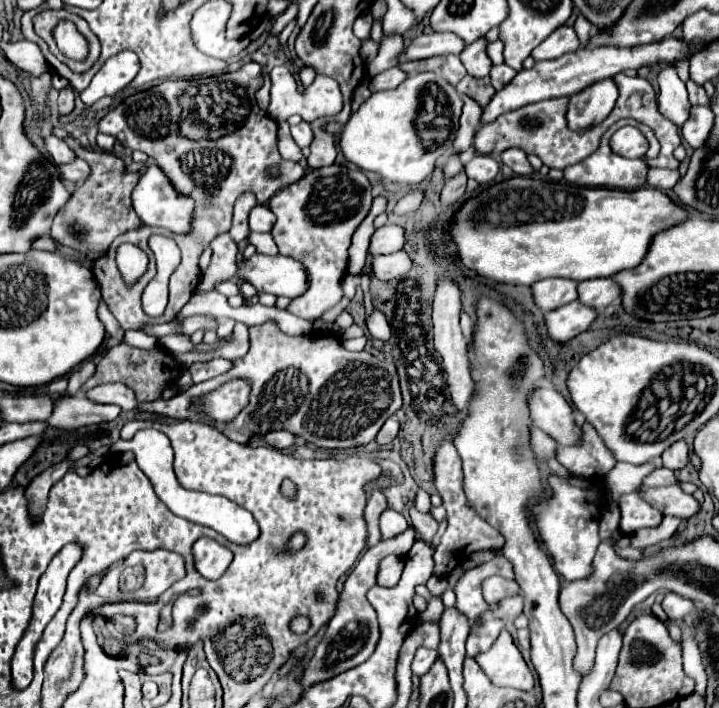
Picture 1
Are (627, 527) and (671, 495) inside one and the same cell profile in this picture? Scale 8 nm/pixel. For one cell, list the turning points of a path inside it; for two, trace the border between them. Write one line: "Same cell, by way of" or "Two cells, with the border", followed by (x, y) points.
Two cells, with the border (637, 492), (642, 500), (645, 500), (648, 504), (651, 504), (651, 507), (657, 508), (665, 515)

